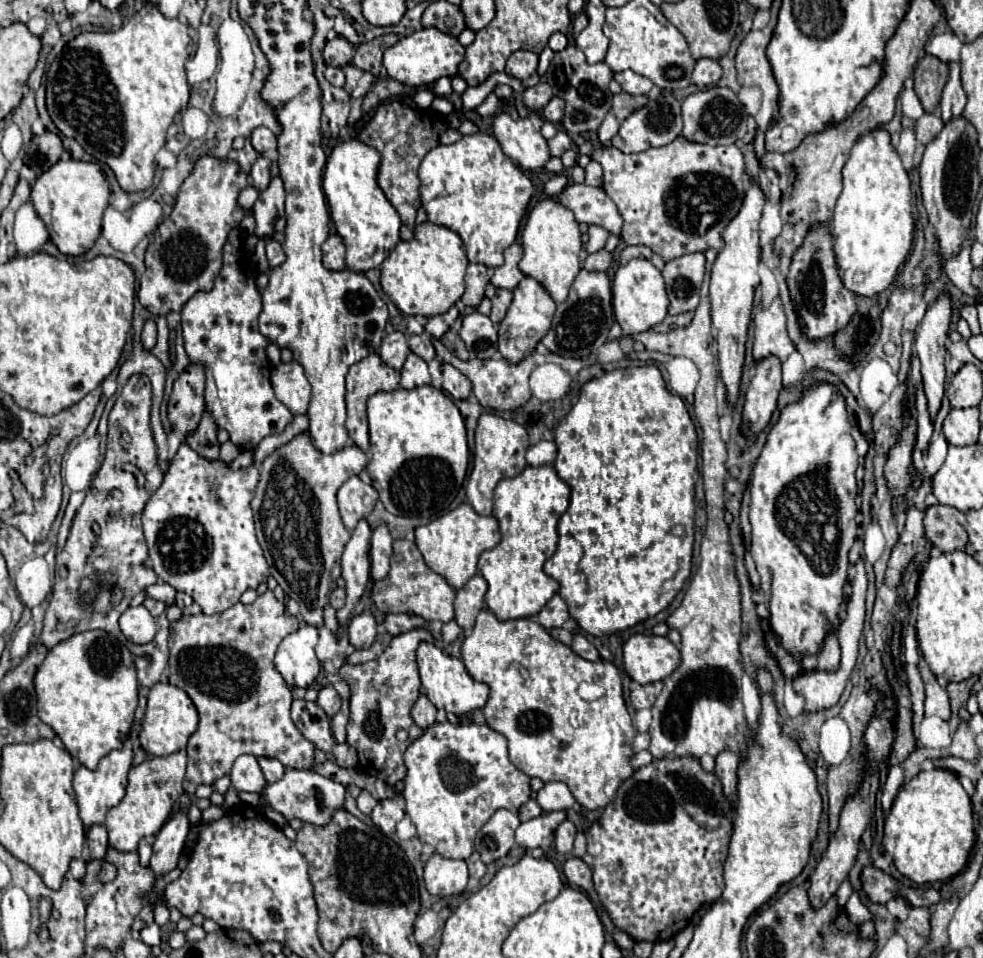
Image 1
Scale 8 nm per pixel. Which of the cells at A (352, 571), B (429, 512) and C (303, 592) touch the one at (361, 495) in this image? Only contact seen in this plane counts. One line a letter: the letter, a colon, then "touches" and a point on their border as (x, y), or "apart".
A: touches (357, 522)
B: touches (376, 490)
C: touches (338, 505)

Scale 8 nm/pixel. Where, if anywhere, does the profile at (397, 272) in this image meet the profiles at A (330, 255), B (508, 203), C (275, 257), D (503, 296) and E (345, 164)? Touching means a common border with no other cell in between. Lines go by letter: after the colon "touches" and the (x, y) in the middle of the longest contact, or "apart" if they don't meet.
A: apart
B: touches (455, 233)
C: apart
D: apart
E: touches (389, 254)

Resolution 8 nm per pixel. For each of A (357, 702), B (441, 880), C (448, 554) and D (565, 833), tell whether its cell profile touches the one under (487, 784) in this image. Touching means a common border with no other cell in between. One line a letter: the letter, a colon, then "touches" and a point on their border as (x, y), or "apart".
A: touches (405, 751)
B: touches (450, 857)
C: apart
D: apart

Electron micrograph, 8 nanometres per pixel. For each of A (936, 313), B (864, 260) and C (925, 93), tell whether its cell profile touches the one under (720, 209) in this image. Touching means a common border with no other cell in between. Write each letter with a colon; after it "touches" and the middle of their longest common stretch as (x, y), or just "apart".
A: apart
B: apart
C: apart

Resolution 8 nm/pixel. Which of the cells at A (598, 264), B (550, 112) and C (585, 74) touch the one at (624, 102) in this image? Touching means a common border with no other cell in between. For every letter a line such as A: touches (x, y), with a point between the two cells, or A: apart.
A: apart
B: apart
C: touches (611, 103)

